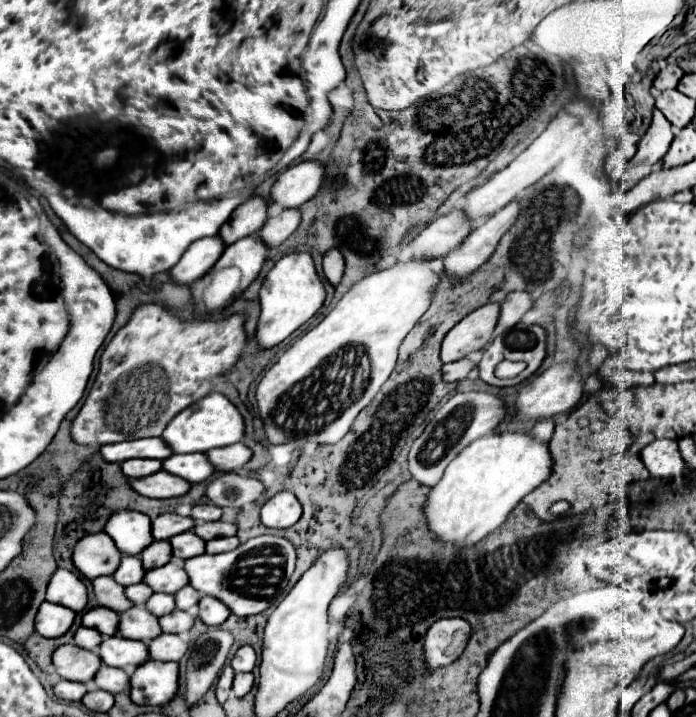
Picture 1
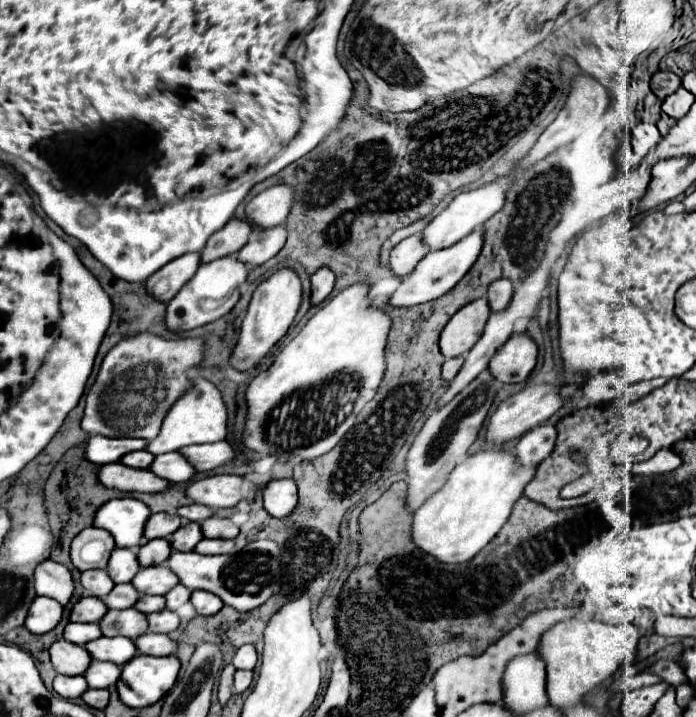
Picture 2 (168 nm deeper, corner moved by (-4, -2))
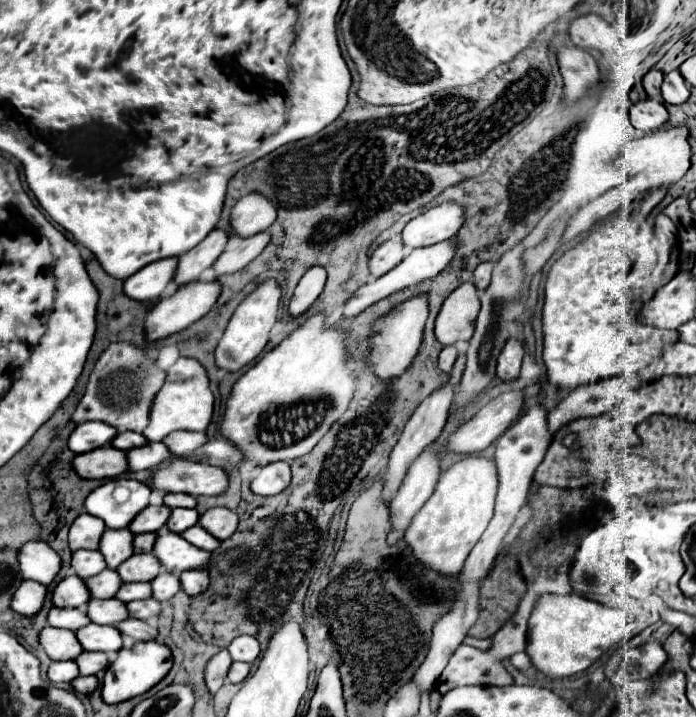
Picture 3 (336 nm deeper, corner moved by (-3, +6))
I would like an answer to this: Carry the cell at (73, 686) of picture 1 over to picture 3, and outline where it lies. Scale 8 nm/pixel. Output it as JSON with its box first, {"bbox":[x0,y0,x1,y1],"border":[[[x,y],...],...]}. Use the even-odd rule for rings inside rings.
{"bbox":[47,660,79,682],"border":[[[73,660],[69,662],[51,662],[49,672],[47,672],[51,682],[73,682],[79,678],[79,668]]]}

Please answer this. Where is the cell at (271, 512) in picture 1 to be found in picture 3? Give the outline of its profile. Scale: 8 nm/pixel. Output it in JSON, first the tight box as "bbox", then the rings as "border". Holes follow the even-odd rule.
{"bbox":[251,462,291,496],"border":[[[271,462],[263,466],[257,478],[251,482],[251,490],[259,496],[281,494],[291,482],[291,470],[287,462]]]}

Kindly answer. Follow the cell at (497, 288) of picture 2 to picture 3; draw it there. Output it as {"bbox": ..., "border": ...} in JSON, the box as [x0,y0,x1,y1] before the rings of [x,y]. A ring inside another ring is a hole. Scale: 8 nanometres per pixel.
{"bbox":[473,262,493,292],"border":[[[483,262],[483,264],[477,266],[473,284],[477,286],[479,292],[483,292],[483,290],[489,288],[489,284],[491,284],[491,274],[493,274],[493,264],[491,264],[491,262]]]}

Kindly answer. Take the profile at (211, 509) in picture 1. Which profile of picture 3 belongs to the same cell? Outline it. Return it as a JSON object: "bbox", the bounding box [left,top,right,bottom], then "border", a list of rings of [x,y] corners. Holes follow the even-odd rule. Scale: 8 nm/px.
{"bbox":[163,494,197,508],"border":[[[165,494],[165,500],[163,500],[169,508],[195,508],[197,502],[193,496],[189,494]]]}

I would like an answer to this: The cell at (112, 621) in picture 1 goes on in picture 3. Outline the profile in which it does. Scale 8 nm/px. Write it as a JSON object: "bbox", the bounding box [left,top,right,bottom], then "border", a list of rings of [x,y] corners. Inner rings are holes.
{"bbox":[53,576,91,608],"border":[[[67,576],[53,592],[53,604],[57,608],[83,608],[89,600],[91,592],[79,576]]]}

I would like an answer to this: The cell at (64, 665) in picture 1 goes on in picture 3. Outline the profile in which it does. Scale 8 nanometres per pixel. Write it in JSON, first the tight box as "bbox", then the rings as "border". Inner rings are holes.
{"bbox":[41,626,83,660],"border":[[[51,626],[41,632],[41,646],[51,660],[75,660],[83,652],[73,632]]]}

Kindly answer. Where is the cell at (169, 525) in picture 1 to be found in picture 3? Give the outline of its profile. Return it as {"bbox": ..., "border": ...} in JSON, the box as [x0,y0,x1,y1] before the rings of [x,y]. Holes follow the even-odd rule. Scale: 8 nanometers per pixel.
{"bbox":[131,504,171,534],"border":[[[161,504],[161,506],[147,506],[133,522],[131,522],[131,532],[133,534],[143,534],[143,532],[157,532],[159,528],[165,526],[165,522],[171,516],[171,508]]]}

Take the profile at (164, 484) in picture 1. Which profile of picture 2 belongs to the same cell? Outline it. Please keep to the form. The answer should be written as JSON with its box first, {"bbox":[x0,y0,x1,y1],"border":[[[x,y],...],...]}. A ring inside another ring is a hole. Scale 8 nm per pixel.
{"bbox":[98,462,168,492],"border":[[[112,462],[100,466],[98,474],[100,482],[108,488],[116,488],[122,492],[162,492],[168,488],[168,482],[158,478],[156,474],[148,470],[132,470],[130,466],[124,466],[122,462]]]}

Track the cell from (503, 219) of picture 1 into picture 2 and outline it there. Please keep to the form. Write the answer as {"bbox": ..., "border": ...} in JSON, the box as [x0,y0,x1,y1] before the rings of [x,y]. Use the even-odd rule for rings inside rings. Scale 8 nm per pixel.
{"bbox":[388,230,482,308],"border":[[[474,230],[472,234],[468,234],[466,238],[462,238],[458,244],[438,250],[438,252],[430,252],[426,254],[416,268],[412,270],[412,274],[408,278],[404,278],[398,286],[398,290],[388,298],[388,304],[394,308],[402,308],[402,306],[416,306],[416,304],[424,304],[430,300],[436,300],[440,296],[444,296],[448,290],[452,290],[460,278],[470,270],[470,266],[476,262],[478,254],[482,250],[482,230]]]}

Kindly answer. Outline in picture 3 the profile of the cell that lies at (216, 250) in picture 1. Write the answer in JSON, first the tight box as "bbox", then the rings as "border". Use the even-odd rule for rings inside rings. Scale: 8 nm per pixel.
{"bbox":[123,258,179,302],"border":[[[163,258],[163,262],[153,262],[151,266],[139,270],[139,274],[133,274],[129,280],[125,280],[123,288],[129,298],[135,298],[139,302],[159,300],[161,294],[167,292],[173,284],[177,260],[179,258]]]}

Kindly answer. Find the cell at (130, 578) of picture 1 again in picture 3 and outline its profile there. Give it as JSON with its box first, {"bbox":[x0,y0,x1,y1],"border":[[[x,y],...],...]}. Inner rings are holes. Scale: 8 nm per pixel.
{"bbox":[99,530,133,570],"border":[[[105,530],[103,538],[103,550],[99,546],[99,552],[103,552],[105,562],[111,570],[117,570],[127,558],[133,556],[133,532],[123,530]]]}

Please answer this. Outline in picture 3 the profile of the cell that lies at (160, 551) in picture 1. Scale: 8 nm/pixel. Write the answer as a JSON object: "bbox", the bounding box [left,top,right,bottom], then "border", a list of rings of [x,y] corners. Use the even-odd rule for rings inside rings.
{"bbox":[133,534,157,554],"border":[[[135,534],[135,540],[133,540],[135,554],[151,552],[155,546],[155,540],[157,540],[157,534]]]}

